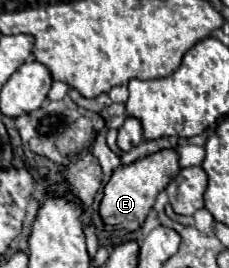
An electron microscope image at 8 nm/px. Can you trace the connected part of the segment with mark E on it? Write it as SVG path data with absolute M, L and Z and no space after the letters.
M159 150L155 154L149 154L141 160L135 160L133 164L119 166L111 180L105 186L105 198L101 202L101 218L105 224L125 230L139 230L153 208L155 196L165 190L165 186L177 176L179 172L179 152L177 150Z

